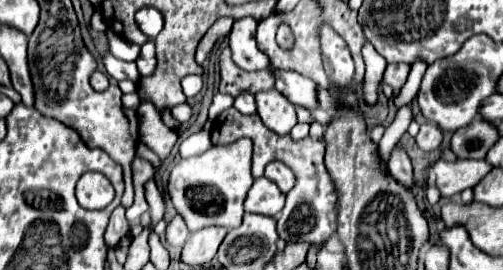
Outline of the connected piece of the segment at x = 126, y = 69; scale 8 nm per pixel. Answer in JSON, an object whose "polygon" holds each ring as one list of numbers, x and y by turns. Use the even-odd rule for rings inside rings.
{"polygon":[[107,53,103,57,103,65,107,69,107,73,115,79,115,81,121,81,121,79,129,79,133,83,139,81,139,71,137,71,137,65,135,63,127,63,127,61,121,61,117,57,113,57,111,53]]}

